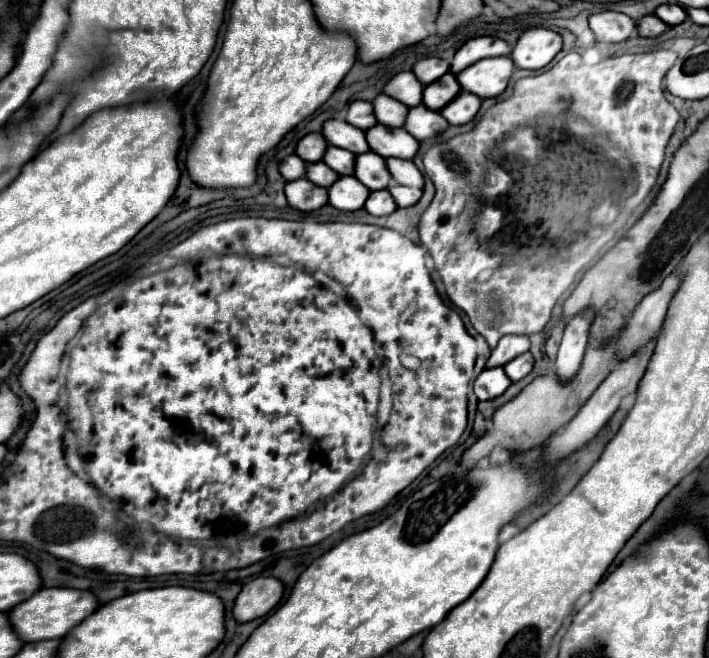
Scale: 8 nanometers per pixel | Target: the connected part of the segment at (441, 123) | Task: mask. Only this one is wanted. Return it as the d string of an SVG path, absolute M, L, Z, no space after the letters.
M418 105L410 109L404 129L418 141L428 141L444 133L448 129L448 121L440 113L430 111L426 105Z

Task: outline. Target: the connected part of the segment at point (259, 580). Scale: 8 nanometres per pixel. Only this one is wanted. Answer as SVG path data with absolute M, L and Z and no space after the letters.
M256 577L248 581L234 603L234 617L240 623L264 617L284 595L284 583L276 577Z

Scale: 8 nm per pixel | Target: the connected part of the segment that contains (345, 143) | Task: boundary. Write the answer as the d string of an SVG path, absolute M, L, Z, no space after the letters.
M338 119L326 121L324 127L322 127L322 135L326 137L328 145L348 149L348 151L352 151L356 155L370 151L370 145L366 141L366 133L362 129L352 127L346 121L338 121Z

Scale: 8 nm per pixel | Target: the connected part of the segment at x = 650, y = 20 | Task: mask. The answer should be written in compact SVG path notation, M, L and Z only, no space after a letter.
M648 15L648 17L638 21L638 29L636 31L638 31L640 37L660 37L668 29L670 27L662 19L658 19L656 15Z

